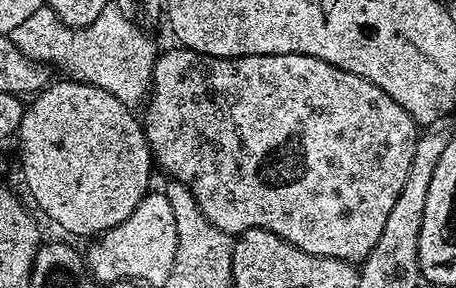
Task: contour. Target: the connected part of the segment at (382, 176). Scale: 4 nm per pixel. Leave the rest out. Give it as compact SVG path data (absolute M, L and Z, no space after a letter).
M177 48L178 50L166 50L157 55L154 59L154 71L150 76L150 89L148 97L144 103L144 111L146 110L146 118L144 117L144 129L146 131L146 143L150 146L150 157L166 174L171 174L173 181L181 186L186 186L190 190L202 215L212 223L216 228L220 228L226 234L237 236L243 230L267 230L276 236L280 236L286 242L290 242L296 248L300 248L309 254L319 254L321 258L339 258L342 262L351 264L361 263L368 255L370 250L376 244L376 240L380 240L380 232L384 230L384 220L388 218L388 212L392 210L392 204L396 202L396 196L400 194L400 188L404 184L404 180L408 174L412 152L414 151L414 143L416 141L416 123L408 112L404 112L404 108L400 108L400 104L396 104L396 100L392 100L392 96L388 96L380 88L376 88L376 84L372 84L368 80L364 80L360 76L356 76L347 70L337 70L332 64L328 64L324 60L320 60L316 56L304 56L303 54L245 54L239 58L217 58L211 54L198 54L195 50L187 50L185 48Z

